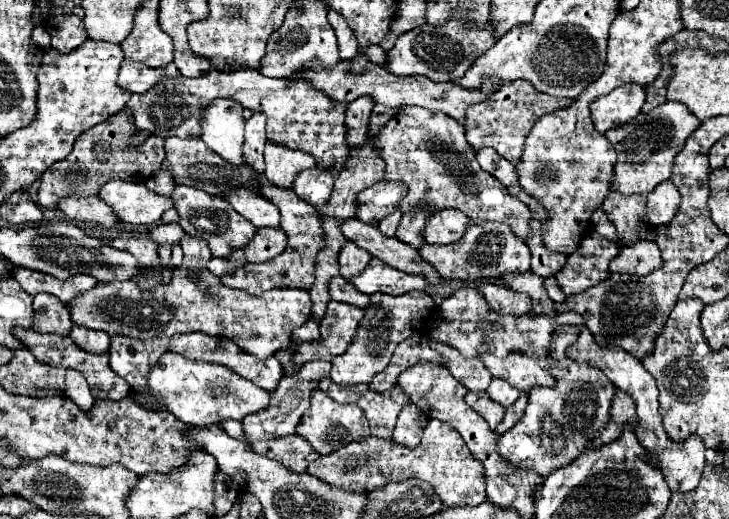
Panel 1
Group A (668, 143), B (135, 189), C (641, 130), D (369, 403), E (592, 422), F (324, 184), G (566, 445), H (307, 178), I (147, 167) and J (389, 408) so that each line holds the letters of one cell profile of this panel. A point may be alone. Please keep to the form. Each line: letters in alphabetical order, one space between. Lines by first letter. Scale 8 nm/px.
A C
B
D J
E G
F H
I

